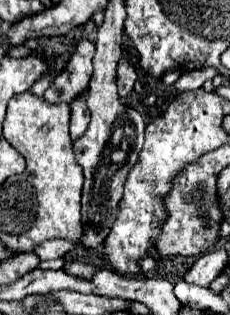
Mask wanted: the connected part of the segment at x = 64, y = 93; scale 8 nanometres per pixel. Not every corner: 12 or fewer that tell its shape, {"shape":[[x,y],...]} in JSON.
{"shape":[[81,40],[67,68],[45,92],[71,104],[87,92],[95,46]]}

